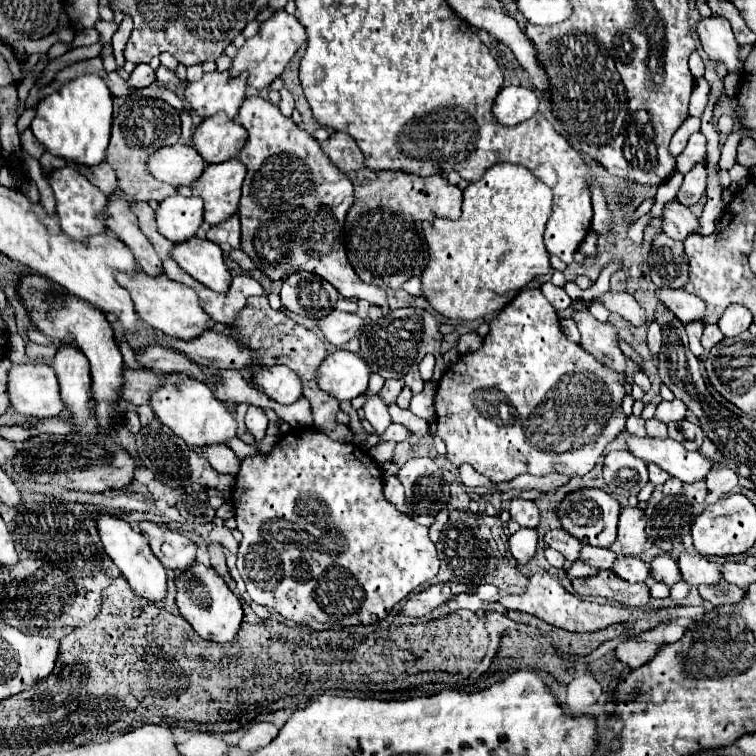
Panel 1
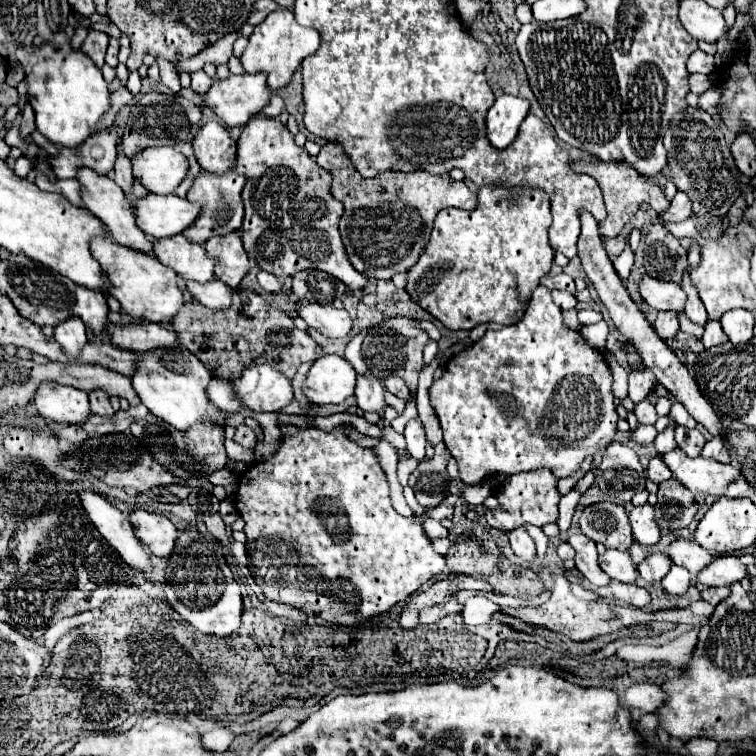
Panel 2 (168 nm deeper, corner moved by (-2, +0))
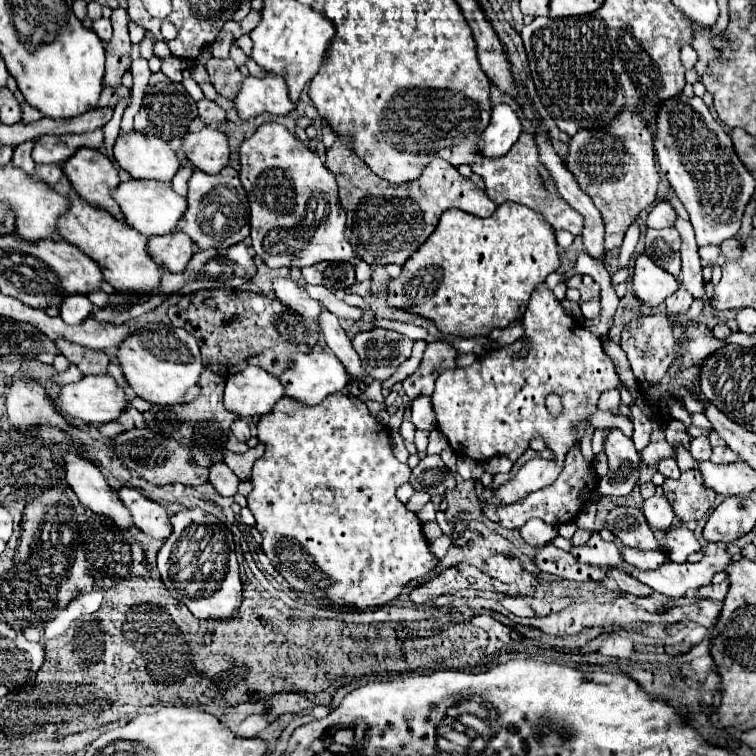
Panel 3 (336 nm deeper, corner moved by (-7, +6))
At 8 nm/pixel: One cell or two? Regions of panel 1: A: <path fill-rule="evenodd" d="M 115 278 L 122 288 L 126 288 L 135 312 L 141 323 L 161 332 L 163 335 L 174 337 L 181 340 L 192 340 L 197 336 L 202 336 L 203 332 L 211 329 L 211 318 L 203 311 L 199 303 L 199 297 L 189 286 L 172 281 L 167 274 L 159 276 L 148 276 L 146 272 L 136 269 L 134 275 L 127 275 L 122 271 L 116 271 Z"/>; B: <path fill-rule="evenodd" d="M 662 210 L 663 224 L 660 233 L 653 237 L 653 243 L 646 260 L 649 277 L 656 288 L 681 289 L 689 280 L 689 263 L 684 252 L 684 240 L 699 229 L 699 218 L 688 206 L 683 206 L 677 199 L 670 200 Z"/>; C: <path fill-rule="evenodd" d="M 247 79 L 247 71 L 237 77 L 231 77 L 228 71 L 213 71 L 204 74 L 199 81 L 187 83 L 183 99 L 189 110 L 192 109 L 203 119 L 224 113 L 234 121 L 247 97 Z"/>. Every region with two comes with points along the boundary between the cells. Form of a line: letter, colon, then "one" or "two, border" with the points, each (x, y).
A: one
B: two, border (660, 231), (662, 230), (673, 239), (683, 241)
C: one

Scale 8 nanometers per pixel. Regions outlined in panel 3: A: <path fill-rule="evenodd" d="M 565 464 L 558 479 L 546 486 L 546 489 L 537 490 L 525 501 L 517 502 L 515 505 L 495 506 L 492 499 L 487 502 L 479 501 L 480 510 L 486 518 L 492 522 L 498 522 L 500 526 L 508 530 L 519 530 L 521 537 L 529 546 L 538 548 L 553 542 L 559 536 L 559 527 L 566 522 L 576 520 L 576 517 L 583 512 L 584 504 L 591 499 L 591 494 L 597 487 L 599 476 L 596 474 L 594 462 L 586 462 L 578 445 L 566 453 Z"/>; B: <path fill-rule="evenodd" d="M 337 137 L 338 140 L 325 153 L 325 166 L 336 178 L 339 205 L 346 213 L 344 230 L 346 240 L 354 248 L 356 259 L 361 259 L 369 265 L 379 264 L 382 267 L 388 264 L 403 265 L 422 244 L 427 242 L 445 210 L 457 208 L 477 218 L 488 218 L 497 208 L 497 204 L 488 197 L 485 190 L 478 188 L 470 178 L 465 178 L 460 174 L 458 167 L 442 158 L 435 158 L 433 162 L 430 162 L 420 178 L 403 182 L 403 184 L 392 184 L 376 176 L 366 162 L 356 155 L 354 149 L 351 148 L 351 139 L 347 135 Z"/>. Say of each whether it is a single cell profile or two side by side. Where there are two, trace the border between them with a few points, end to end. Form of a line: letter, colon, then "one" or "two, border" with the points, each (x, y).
A: two, border (558, 527), (540, 517), (531, 517), (519, 530)
B: one

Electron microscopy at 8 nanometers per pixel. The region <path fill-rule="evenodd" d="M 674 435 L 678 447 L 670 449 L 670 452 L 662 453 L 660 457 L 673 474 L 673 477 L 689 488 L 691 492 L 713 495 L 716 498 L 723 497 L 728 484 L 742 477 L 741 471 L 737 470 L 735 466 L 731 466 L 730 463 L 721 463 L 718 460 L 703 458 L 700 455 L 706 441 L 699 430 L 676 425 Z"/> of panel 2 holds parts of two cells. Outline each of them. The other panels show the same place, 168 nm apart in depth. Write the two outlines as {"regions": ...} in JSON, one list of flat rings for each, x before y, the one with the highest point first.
{"regions":[[[676,425,674,435,678,448,684,450,687,456,694,458,700,455,701,449,706,441,699,430]],[[678,447,662,453,660,457,673,477,691,492,703,495,723,497,728,484,742,477,741,471,730,463,721,463,701,455,690,458]]]}

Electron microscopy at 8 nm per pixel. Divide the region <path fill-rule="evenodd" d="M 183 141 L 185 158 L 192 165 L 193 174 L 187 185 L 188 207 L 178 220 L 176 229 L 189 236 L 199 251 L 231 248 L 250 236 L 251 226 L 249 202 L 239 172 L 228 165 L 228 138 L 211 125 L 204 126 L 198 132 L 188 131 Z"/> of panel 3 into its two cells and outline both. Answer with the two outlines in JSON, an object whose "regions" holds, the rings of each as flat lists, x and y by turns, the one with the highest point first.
{"regions":[[[213,125,183,136,184,154,193,169,206,174,217,174,228,165,230,149,228,138]],[[226,165,217,174,206,174,193,169,187,185,188,207,177,222,176,229,189,236,199,251,222,250,242,242,251,234,250,207,246,191,240,182,239,172]]]}

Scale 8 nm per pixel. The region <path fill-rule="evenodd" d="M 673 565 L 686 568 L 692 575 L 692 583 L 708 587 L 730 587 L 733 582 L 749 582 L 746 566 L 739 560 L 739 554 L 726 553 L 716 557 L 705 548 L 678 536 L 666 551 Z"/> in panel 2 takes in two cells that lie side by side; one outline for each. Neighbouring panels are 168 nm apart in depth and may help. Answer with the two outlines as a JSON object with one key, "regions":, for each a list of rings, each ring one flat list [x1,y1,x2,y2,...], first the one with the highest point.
{"regions":[[[680,536,672,542,666,553,673,565,686,568,692,577,696,577,699,572,709,567,714,559,711,553,695,541,688,541]],[[726,553,714,557,709,567,692,577,692,583,708,587,730,587,733,582,749,582,746,566,739,560,739,554]]]}

